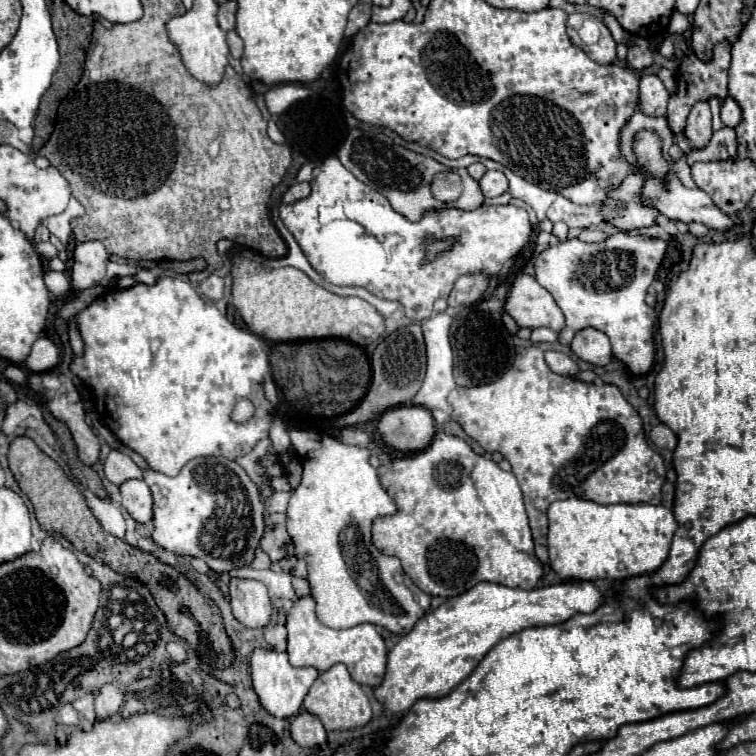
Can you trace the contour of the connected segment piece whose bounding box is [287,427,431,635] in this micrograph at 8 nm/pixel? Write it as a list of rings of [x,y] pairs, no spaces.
[[[287,427],[295,451],[305,459],[303,461],[303,479],[297,489],[293,489],[287,509],[287,531],[295,543],[295,555],[309,563],[309,585],[311,597],[317,601],[317,617],[323,625],[333,629],[347,629],[361,623],[379,625],[391,633],[405,635],[413,625],[427,613],[431,597],[423,593],[413,581],[403,575],[403,569],[397,559],[383,555],[375,549],[371,541],[371,525],[377,517],[395,515],[397,505],[393,497],[385,491],[379,471],[371,467],[371,449],[345,445],[339,439],[319,433],[313,429]]]

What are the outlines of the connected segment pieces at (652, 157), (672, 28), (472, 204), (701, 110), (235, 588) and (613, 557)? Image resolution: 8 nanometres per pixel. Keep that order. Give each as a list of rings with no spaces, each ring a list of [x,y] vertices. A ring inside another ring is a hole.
[[[639,133],[635,137],[635,153],[639,159],[639,165],[643,167],[643,173],[651,177],[663,177],[669,169],[661,155],[661,141],[655,133]]]
[[[675,11],[673,15],[671,15],[671,21],[669,21],[669,27],[667,27],[667,33],[675,33],[675,35],[681,35],[681,33],[685,33],[689,29],[689,21],[687,21],[687,17],[683,15],[683,13],[679,13],[679,11]]]
[[[457,169],[457,173],[463,179],[463,195],[457,201],[453,201],[451,205],[459,207],[459,209],[465,209],[465,211],[473,211],[473,209],[481,207],[485,197],[483,197],[483,191],[481,191],[479,183],[467,173],[467,169]]]
[[[701,101],[693,105],[689,117],[687,117],[687,127],[685,127],[685,137],[689,141],[691,149],[703,149],[711,141],[711,111],[709,103]]]
[[[233,577],[229,581],[233,615],[245,627],[265,627],[271,619],[271,601],[267,587],[255,579]]]
[[[579,497],[555,501],[547,510],[548,534],[547,549],[549,564],[562,580],[625,581],[637,575],[655,573],[669,555],[669,545],[673,533],[677,529],[677,521],[673,511],[663,505],[647,505],[647,503],[623,503],[623,505],[597,505],[593,501],[583,501]]]

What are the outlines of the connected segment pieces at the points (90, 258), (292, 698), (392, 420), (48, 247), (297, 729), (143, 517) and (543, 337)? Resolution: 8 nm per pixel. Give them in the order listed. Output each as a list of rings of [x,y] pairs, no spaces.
[[[99,241],[79,243],[73,251],[73,289],[79,295],[85,289],[97,287],[105,277],[107,251]]]
[[[255,649],[251,655],[251,677],[253,677],[253,689],[259,695],[261,705],[279,719],[289,719],[299,713],[301,703],[305,695],[309,693],[311,685],[319,677],[319,671],[313,667],[297,669],[291,667],[287,661],[287,653],[277,653],[277,651],[265,651],[265,649]]]
[[[401,405],[387,409],[377,423],[377,431],[389,451],[407,455],[425,451],[435,437],[435,421],[429,409]]]
[[[37,243],[35,245],[35,251],[43,257],[43,259],[53,259],[53,257],[57,257],[59,255],[59,251],[57,251],[57,247],[53,245],[53,243]]]
[[[301,711],[297,717],[291,719],[291,737],[301,747],[315,747],[327,741],[327,733],[321,721],[307,711]]]
[[[127,479],[119,485],[121,505],[129,511],[129,515],[139,523],[149,523],[153,519],[153,501],[151,491],[143,479]]]
[[[539,327],[539,329],[533,329],[531,331],[531,341],[533,343],[549,343],[549,345],[555,345],[557,343],[557,333],[553,329]]]

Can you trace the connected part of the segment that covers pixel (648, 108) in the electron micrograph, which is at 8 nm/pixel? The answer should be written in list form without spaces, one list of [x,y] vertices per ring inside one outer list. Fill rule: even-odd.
[[[643,75],[639,85],[641,113],[649,117],[663,117],[667,111],[669,93],[657,75]]]

